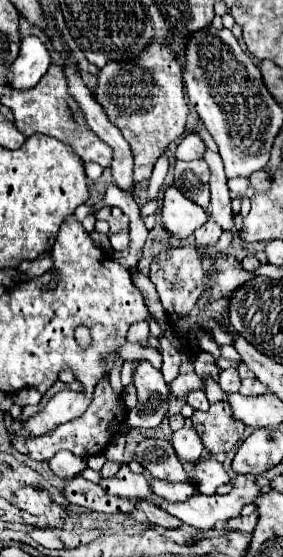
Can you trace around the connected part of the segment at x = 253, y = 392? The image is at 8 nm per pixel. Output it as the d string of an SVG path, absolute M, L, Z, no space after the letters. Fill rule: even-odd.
M247 378L247 380L243 380L239 392L243 396L261 396L261 394L267 392L267 386L263 386L257 378Z

